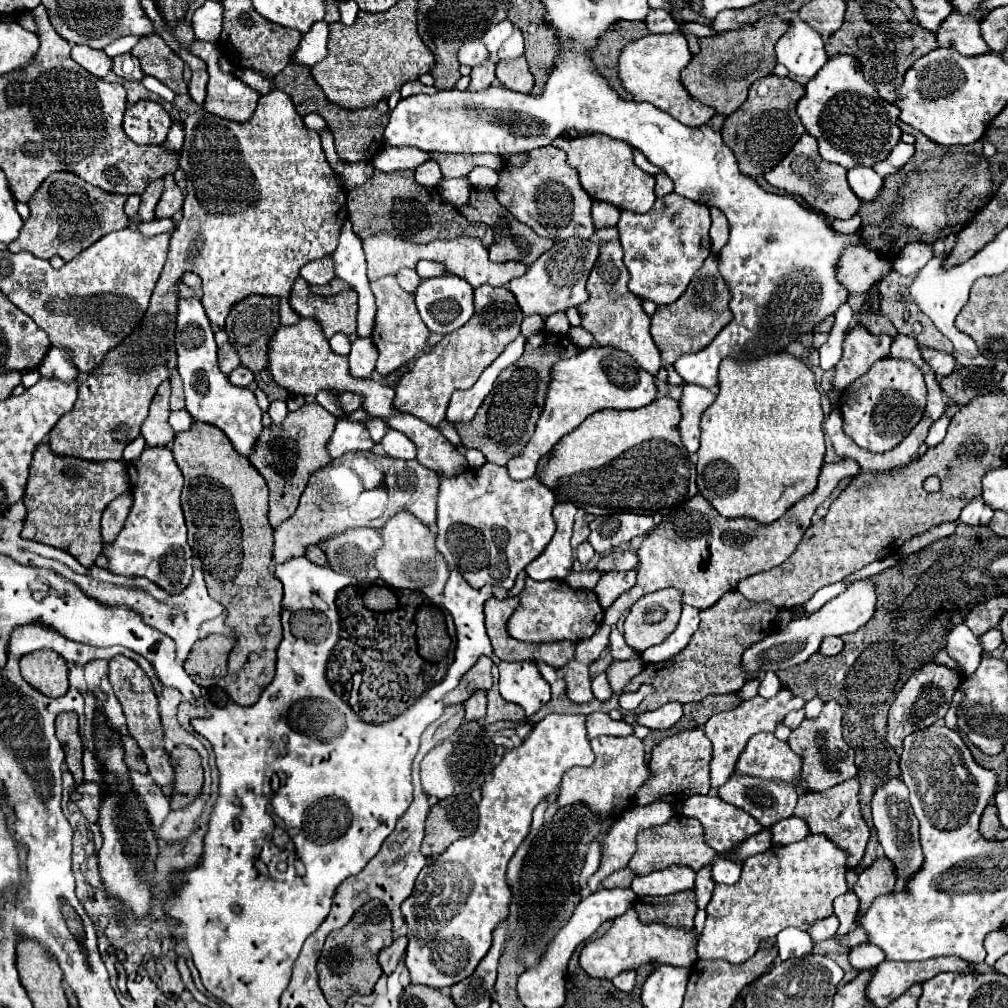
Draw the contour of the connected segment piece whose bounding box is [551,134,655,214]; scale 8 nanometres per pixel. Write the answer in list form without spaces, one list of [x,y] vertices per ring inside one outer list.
[[[591,134],[583,138],[555,138],[553,146],[567,152],[567,162],[579,172],[581,186],[593,200],[605,200],[615,204],[621,210],[631,210],[637,214],[645,214],[651,210],[655,202],[655,178],[643,172],[633,162],[631,146],[623,144],[621,140],[613,140],[605,134]]]

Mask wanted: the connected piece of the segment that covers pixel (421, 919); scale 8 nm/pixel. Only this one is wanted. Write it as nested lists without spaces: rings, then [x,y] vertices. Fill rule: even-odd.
[[[547,714],[537,726],[533,726],[531,734],[519,748],[509,750],[501,764],[493,768],[491,780],[481,786],[483,800],[479,804],[479,826],[467,838],[455,840],[443,854],[439,854],[431,864],[427,864],[417,876],[413,894],[401,906],[405,922],[409,924],[409,946],[405,964],[411,972],[411,982],[425,984],[431,988],[445,988],[453,986],[473,974],[477,962],[489,952],[493,942],[493,930],[507,920],[509,906],[513,900],[513,892],[507,884],[505,872],[511,856],[525,840],[531,828],[531,812],[533,808],[545,800],[549,794],[557,794],[561,786],[563,774],[573,768],[575,764],[591,766],[595,760],[593,750],[589,746],[585,734],[585,716],[571,716],[571,714]]]

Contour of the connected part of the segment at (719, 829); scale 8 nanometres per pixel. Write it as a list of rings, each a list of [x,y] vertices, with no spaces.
[[[695,794],[687,798],[681,806],[681,814],[697,818],[703,824],[705,840],[717,854],[729,852],[739,840],[745,840],[763,828],[747,812],[709,794]]]

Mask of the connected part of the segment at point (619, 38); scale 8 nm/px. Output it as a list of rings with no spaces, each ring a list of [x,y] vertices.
[[[619,20],[609,26],[609,30],[597,40],[597,46],[589,52],[597,72],[609,82],[609,86],[623,100],[633,100],[633,96],[629,92],[625,92],[621,86],[621,80],[617,76],[617,56],[625,48],[625,44],[633,42],[635,38],[643,38],[645,34],[649,34],[649,30],[643,22]]]

